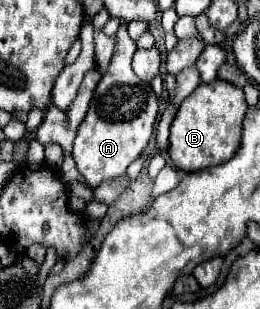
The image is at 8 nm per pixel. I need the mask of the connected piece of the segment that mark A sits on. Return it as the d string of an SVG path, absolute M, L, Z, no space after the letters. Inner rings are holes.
M121 19L117 29L115 55L95 89L89 111L77 129L75 147L73 147L73 159L77 171L83 175L89 187L97 187L103 181L123 177L127 167L137 157L141 157L155 131L159 99L153 93L153 89L133 73L131 69L133 53L135 53L135 43L127 35L127 21Z

